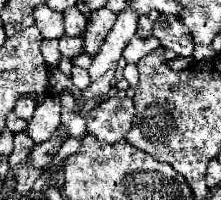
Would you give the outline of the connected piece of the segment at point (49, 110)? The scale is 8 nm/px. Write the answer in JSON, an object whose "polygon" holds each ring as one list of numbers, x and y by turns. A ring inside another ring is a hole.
{"polygon":[[50,95,48,99,44,99,44,105,36,107,34,117,30,119,24,133,30,139,34,139,34,143,42,143,50,139,50,135,56,131,58,125,60,125,60,97]]}

